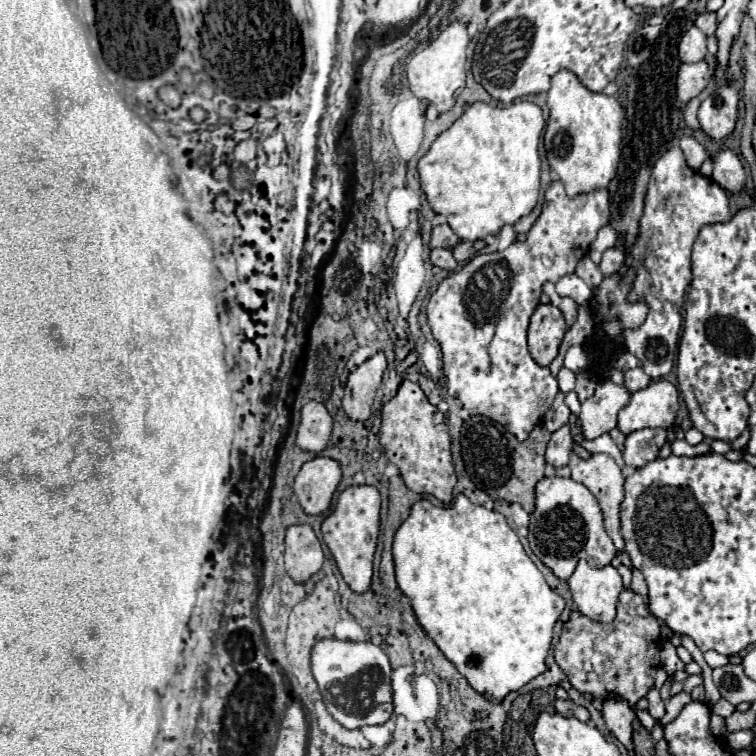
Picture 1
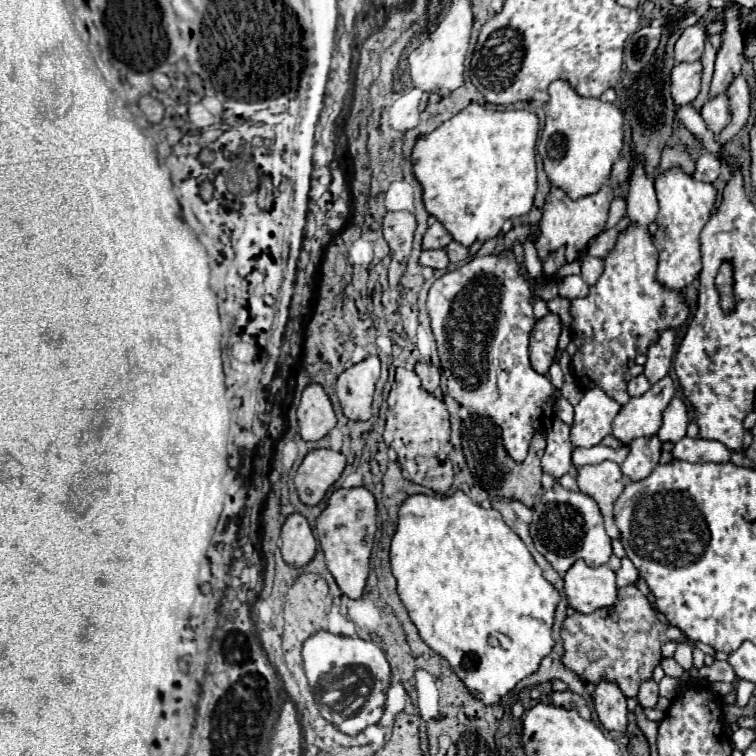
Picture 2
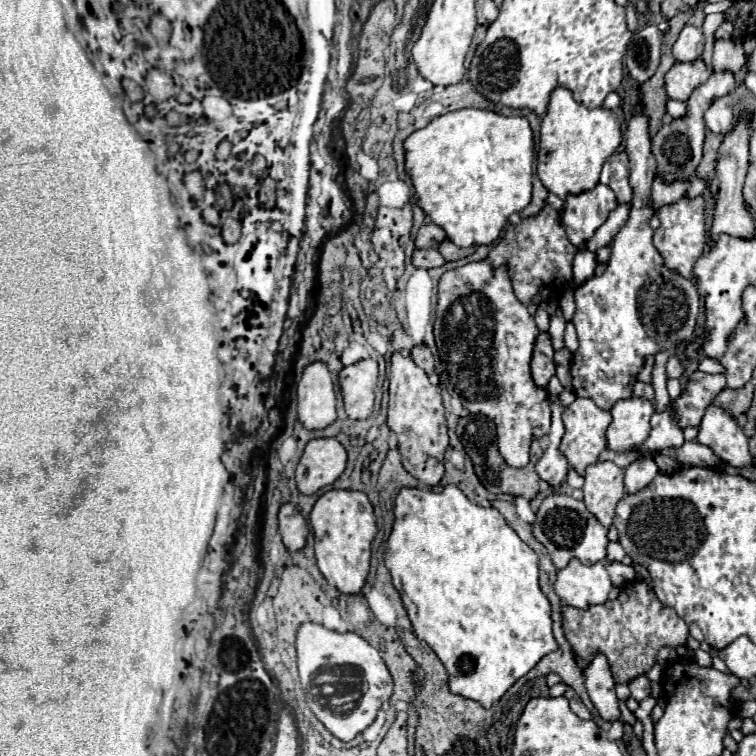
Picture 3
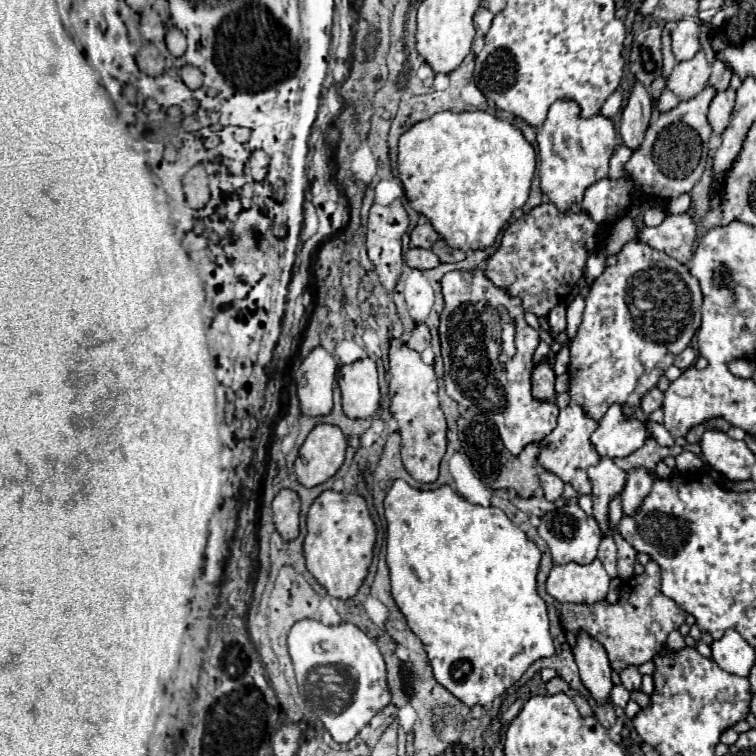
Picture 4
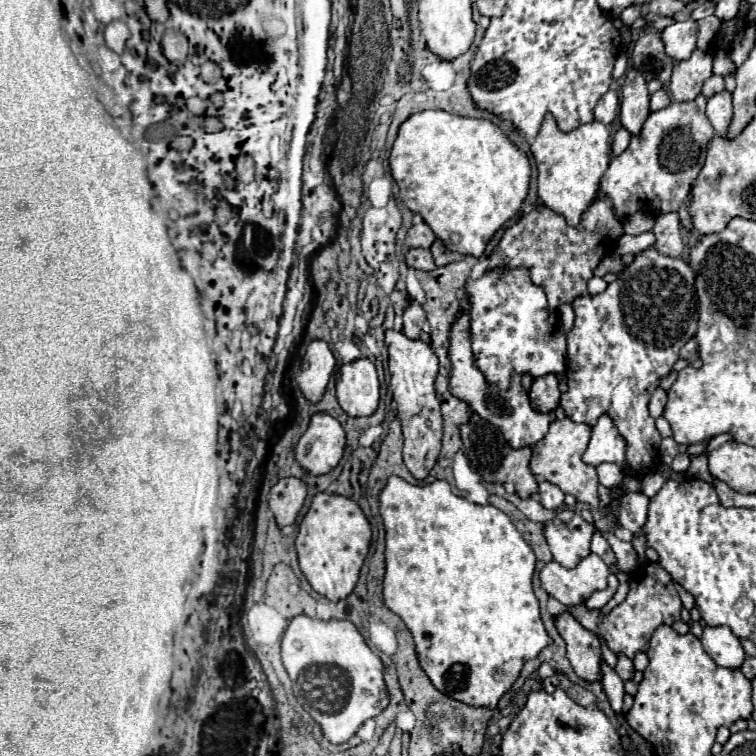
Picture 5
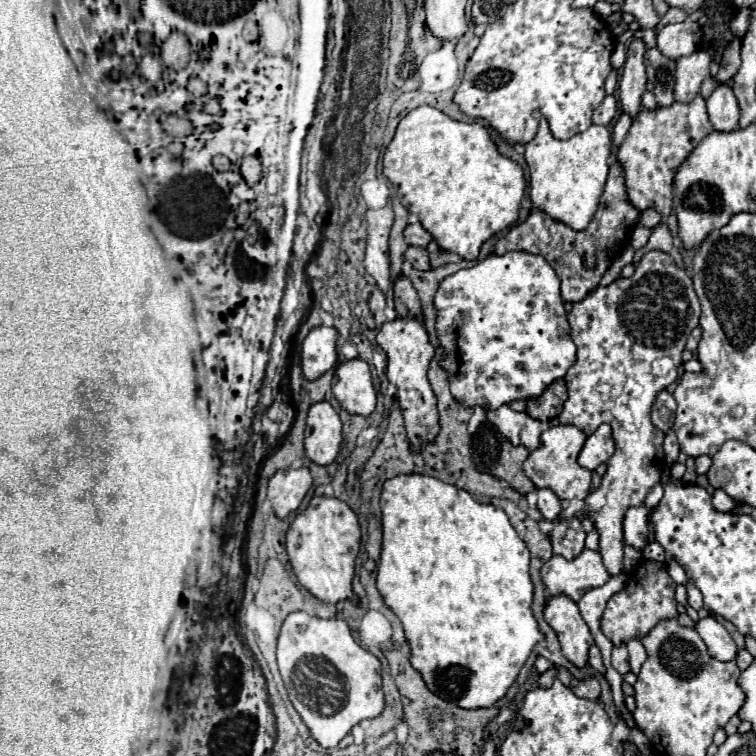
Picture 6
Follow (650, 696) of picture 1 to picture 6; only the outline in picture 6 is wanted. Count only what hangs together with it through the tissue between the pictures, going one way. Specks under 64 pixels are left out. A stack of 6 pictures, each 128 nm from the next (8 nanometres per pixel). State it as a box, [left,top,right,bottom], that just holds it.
[612,644,630,674]

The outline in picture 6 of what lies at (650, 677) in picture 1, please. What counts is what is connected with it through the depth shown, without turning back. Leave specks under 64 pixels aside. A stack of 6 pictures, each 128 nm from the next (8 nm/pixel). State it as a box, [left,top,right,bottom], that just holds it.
[602,560,678,646]

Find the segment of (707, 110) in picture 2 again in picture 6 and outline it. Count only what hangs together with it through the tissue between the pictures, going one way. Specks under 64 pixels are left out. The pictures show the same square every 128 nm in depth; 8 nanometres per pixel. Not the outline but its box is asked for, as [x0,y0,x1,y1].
[706,84,740,132]

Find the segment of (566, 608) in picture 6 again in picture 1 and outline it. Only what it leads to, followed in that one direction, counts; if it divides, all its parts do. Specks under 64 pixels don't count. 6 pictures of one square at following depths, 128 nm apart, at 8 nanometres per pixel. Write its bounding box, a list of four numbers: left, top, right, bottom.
[602,696,636,752]

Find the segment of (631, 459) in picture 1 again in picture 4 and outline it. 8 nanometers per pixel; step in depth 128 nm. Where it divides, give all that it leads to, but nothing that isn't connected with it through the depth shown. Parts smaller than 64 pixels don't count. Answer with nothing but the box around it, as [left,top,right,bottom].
[622,468,652,516]

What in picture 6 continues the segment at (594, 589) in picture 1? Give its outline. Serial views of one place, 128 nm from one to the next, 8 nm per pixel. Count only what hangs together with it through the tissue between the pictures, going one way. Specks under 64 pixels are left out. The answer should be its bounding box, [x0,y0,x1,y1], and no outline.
[542,548,610,602]

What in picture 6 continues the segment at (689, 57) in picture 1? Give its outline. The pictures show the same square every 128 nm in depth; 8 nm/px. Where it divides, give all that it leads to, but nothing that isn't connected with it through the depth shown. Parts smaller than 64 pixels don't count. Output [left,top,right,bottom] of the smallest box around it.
[658,22,700,60]

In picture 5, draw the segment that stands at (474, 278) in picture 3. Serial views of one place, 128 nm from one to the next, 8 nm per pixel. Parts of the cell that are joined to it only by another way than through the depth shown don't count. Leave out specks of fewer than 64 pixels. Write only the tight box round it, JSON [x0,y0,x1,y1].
[450,310,554,448]

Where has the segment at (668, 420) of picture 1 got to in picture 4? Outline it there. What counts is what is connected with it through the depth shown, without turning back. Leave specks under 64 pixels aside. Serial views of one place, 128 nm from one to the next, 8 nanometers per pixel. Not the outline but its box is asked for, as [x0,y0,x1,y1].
[590,346,696,458]

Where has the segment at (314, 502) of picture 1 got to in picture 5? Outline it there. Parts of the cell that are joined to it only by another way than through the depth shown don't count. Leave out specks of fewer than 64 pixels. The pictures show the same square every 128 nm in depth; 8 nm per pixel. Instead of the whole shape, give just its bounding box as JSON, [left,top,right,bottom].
[296,412,346,474]

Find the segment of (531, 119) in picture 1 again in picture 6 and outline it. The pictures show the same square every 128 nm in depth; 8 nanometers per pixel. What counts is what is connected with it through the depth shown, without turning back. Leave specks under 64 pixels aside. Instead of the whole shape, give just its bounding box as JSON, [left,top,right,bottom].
[382,106,526,260]

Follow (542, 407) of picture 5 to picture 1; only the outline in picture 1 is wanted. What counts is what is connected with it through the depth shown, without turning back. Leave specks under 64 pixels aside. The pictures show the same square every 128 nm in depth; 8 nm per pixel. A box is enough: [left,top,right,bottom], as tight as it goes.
[528,304,566,366]

